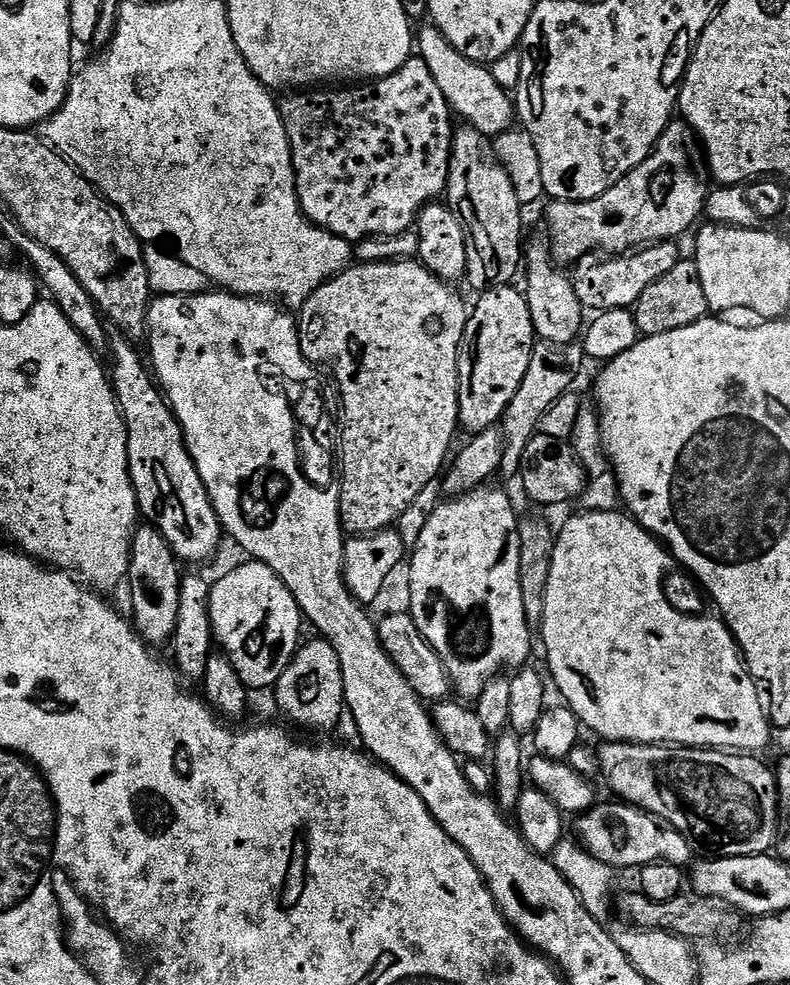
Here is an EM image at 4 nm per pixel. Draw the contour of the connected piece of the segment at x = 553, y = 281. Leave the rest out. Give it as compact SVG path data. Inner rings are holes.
M529 243L526 248L526 272L528 268L526 295L536 335L546 344L577 343L586 327L586 310L578 302L578 294L574 294L572 277L563 267L553 263L547 243L531 244Z

